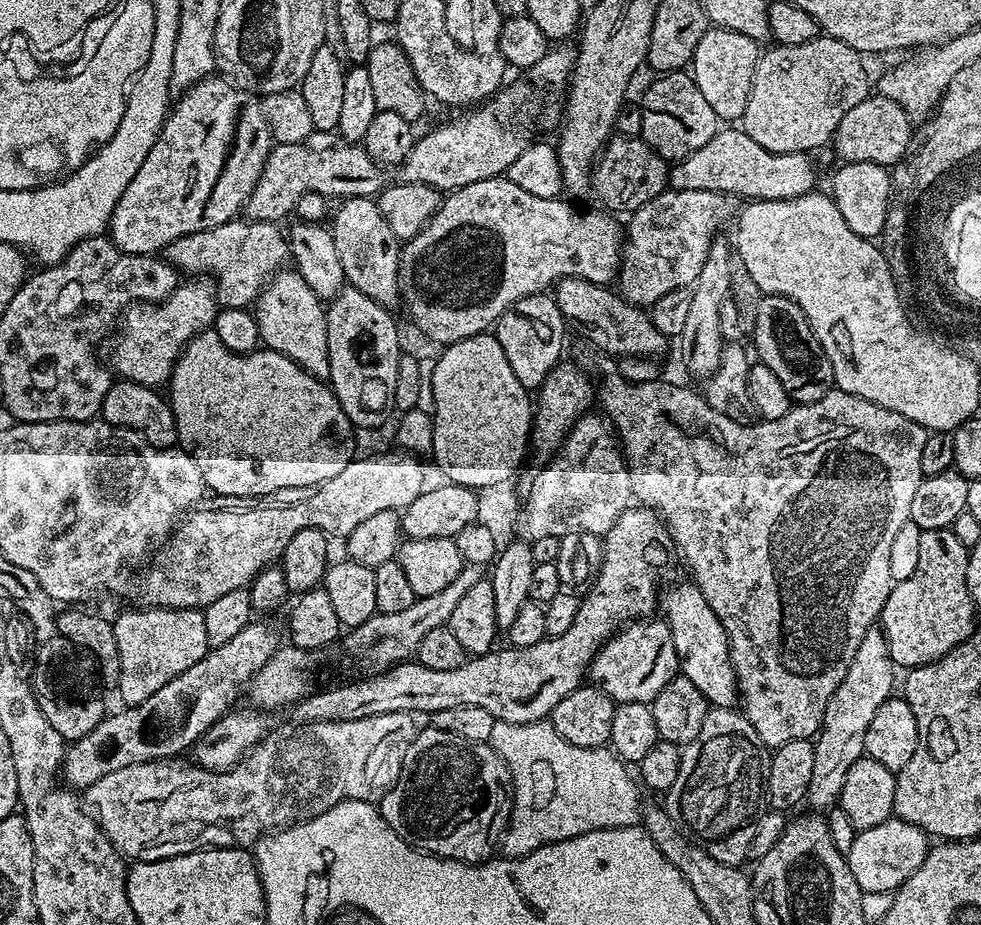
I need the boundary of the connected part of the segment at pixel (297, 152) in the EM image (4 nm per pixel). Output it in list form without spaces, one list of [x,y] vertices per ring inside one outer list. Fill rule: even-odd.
[[[313,130],[309,136],[298,142],[289,144],[276,144],[272,152],[268,155],[264,172],[260,175],[260,181],[254,186],[246,205],[246,216],[249,220],[261,220],[262,222],[284,222],[284,219],[295,213],[296,203],[304,194],[320,194],[327,198],[340,196],[347,198],[349,196],[375,197],[377,193],[385,187],[386,179],[382,173],[381,165],[370,158],[370,154],[359,143],[345,140],[339,131],[318,132]]]

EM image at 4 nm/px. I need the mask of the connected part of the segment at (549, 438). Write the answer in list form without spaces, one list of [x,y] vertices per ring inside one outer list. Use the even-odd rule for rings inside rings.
[[[561,362],[544,379],[538,389],[538,395],[534,400],[530,448],[533,453],[536,451],[537,465],[543,466],[559,451],[574,424],[591,409],[588,407],[594,404],[594,384],[575,363]]]

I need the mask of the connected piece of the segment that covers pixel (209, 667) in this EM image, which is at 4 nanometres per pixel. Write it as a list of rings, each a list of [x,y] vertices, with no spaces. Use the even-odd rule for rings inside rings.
[[[253,622],[243,628],[238,638],[230,638],[230,642],[217,648],[209,647],[203,658],[194,662],[194,666],[190,666],[190,670],[182,670],[178,678],[166,682],[166,686],[150,694],[146,702],[121,707],[121,712],[116,712],[113,716],[112,713],[105,715],[104,721],[94,726],[90,734],[71,741],[64,754],[62,777],[64,776],[65,781],[63,780],[63,783],[69,789],[83,790],[94,786],[98,778],[106,778],[106,774],[114,774],[114,770],[122,770],[122,766],[134,766],[151,760],[167,760],[187,753],[200,737],[208,733],[210,726],[214,726],[222,717],[228,715],[235,705],[232,703],[242,696],[248,685],[252,683],[254,674],[258,674],[258,670],[262,670],[262,666],[270,662],[270,658],[281,644],[282,640],[276,637],[276,632],[270,625]]]

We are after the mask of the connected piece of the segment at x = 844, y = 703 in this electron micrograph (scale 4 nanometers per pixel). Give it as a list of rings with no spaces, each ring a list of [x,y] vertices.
[[[874,626],[866,638],[862,638],[862,646],[858,648],[858,654],[854,654],[854,662],[850,662],[846,678],[842,678],[838,690],[826,706],[824,721],[814,737],[814,771],[810,774],[806,797],[807,807],[812,807],[809,809],[832,810],[837,807],[850,766],[854,766],[854,762],[864,755],[866,730],[870,730],[870,721],[874,719],[874,714],[878,714],[878,706],[882,706],[882,702],[893,695],[892,671],[894,665],[886,638],[883,631]]]

